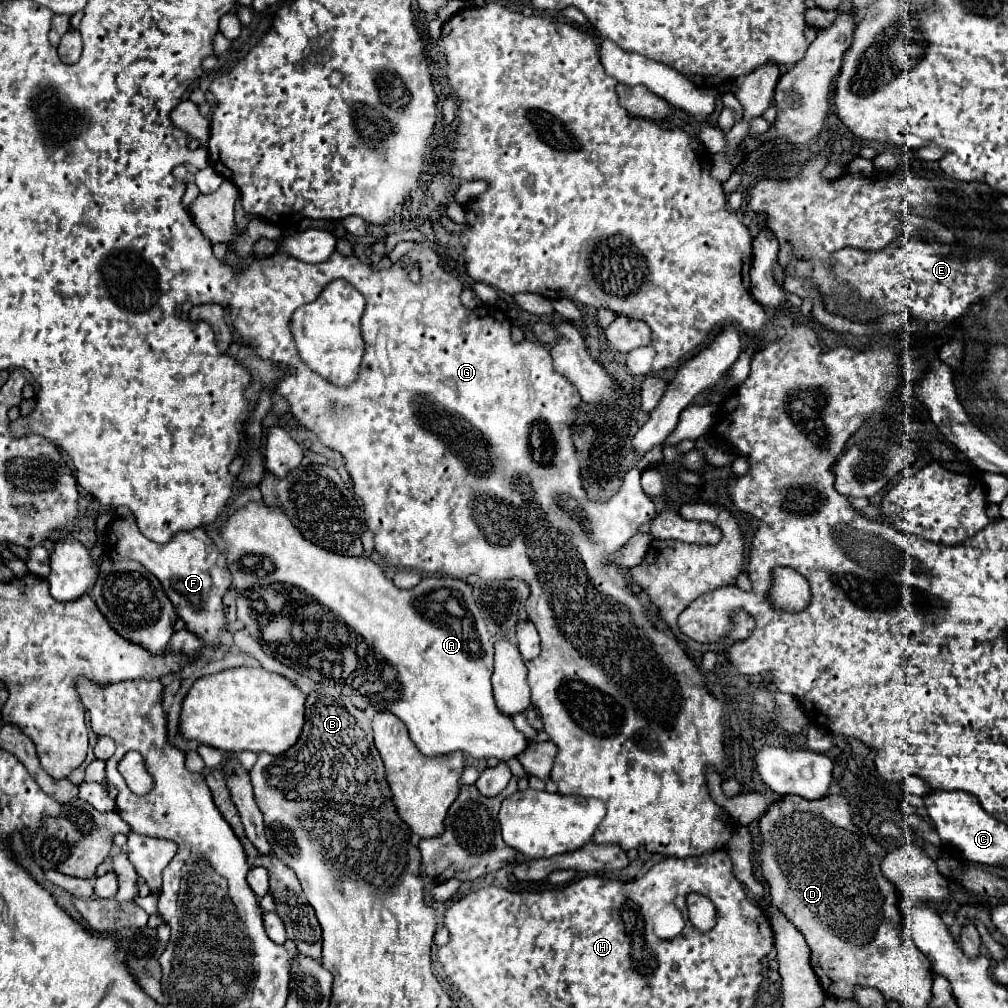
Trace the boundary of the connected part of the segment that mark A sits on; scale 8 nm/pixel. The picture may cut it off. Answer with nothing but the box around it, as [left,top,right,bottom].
[220,503,528,761]

